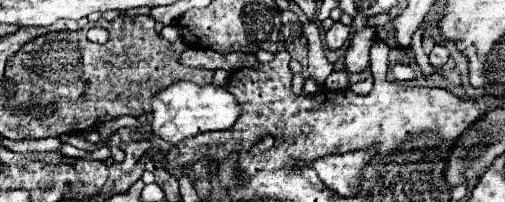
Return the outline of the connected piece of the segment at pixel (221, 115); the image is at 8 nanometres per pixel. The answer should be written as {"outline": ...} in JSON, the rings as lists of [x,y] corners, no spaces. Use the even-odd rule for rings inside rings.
{"outline":[[[178,81],[170,87],[160,89],[152,97],[152,133],[172,145],[204,131],[230,129],[238,115],[240,115],[240,105],[224,87],[218,85],[200,87],[196,83]]]}

